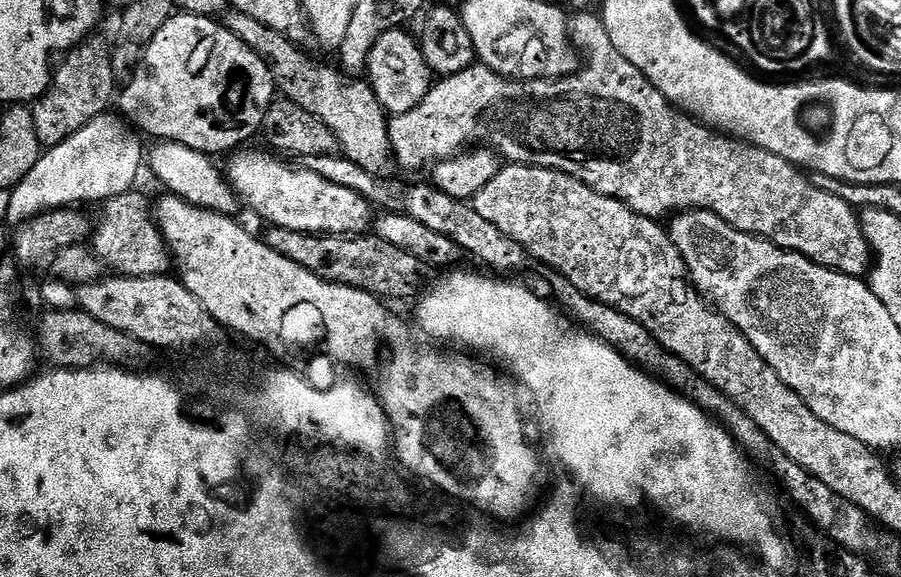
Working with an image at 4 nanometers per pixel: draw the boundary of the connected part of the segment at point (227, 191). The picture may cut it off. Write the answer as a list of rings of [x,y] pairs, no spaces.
[[[166,140],[163,142],[153,143],[153,148],[150,147],[146,152],[146,168],[156,175],[156,180],[160,184],[165,184],[167,191],[171,195],[182,198],[186,202],[190,202],[194,206],[199,208],[205,208],[211,212],[217,212],[223,216],[235,217],[236,211],[241,211],[242,201],[239,196],[236,195],[236,191],[232,189],[231,184],[228,182],[228,177],[223,171],[220,172],[216,169],[216,164],[211,155],[199,152],[198,150],[190,150],[190,146],[182,146],[178,142],[173,140]]]

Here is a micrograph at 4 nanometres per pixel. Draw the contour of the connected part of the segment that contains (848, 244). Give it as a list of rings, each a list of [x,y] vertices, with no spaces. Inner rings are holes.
[[[580,12],[577,16],[569,15],[568,37],[572,40],[573,48],[583,53],[586,59],[571,76],[563,76],[561,80],[510,80],[507,76],[499,76],[494,70],[483,66],[469,66],[437,79],[426,94],[426,98],[422,98],[422,102],[417,108],[406,110],[406,114],[398,114],[389,119],[390,146],[392,147],[392,155],[396,157],[397,165],[403,171],[405,168],[408,172],[416,172],[423,164],[435,166],[442,160],[451,160],[457,154],[463,153],[469,146],[483,146],[495,152],[508,164],[529,164],[532,168],[549,168],[550,170],[558,170],[562,174],[570,174],[574,178],[578,178],[578,182],[590,186],[590,190],[614,198],[625,204],[630,210],[634,210],[643,216],[649,216],[654,221],[659,221],[660,216],[668,218],[673,213],[679,214],[689,210],[713,212],[730,226],[734,226],[751,236],[761,236],[779,248],[785,248],[787,252],[802,254],[823,268],[829,268],[847,276],[858,277],[863,277],[869,271],[870,249],[868,239],[864,237],[857,209],[853,208],[851,204],[842,202],[842,198],[838,198],[834,194],[826,194],[826,190],[818,190],[818,186],[814,186],[811,179],[796,165],[786,162],[786,158],[778,158],[778,154],[770,154],[766,150],[756,148],[739,138],[733,138],[723,132],[715,131],[701,124],[699,120],[681,112],[644,77],[644,72],[638,70],[638,66],[634,66],[634,62],[626,62],[626,58],[622,58],[622,54],[618,54],[618,50],[614,50],[614,42],[610,42],[610,34],[606,34],[604,21],[597,13],[596,16],[592,12]]]

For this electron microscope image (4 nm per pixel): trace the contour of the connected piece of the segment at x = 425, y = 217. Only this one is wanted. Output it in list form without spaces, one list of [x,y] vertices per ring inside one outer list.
[[[426,183],[412,186],[402,194],[401,209],[404,214],[421,222],[422,226],[429,227],[430,230],[443,234],[450,238],[461,251],[467,255],[472,254],[478,261],[488,266],[489,271],[496,274],[516,274],[530,265],[530,257],[524,247],[518,242],[503,234],[496,226],[491,225],[482,218],[471,203],[454,198],[442,191],[437,190],[435,185]]]

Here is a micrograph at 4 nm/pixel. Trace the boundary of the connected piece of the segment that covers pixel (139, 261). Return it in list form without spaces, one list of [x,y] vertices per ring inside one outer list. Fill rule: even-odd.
[[[131,190],[106,200],[99,209],[100,221],[95,221],[90,247],[105,269],[122,276],[150,278],[167,276],[170,272],[170,253],[160,233],[153,205],[139,190]]]

